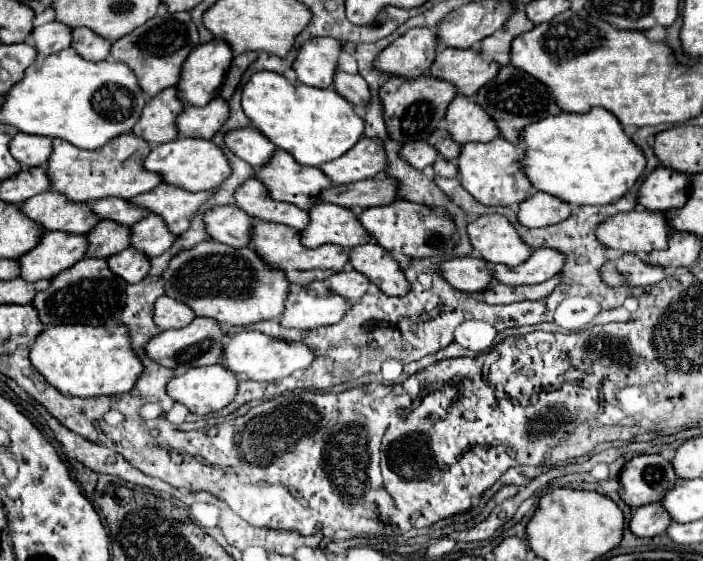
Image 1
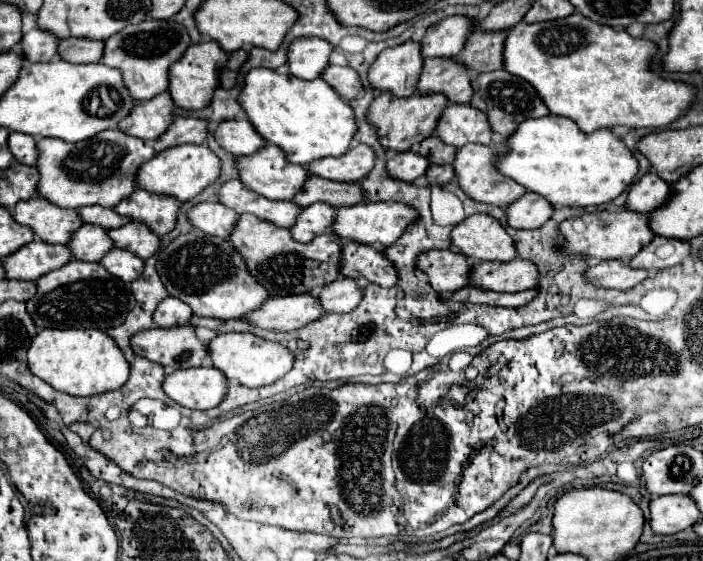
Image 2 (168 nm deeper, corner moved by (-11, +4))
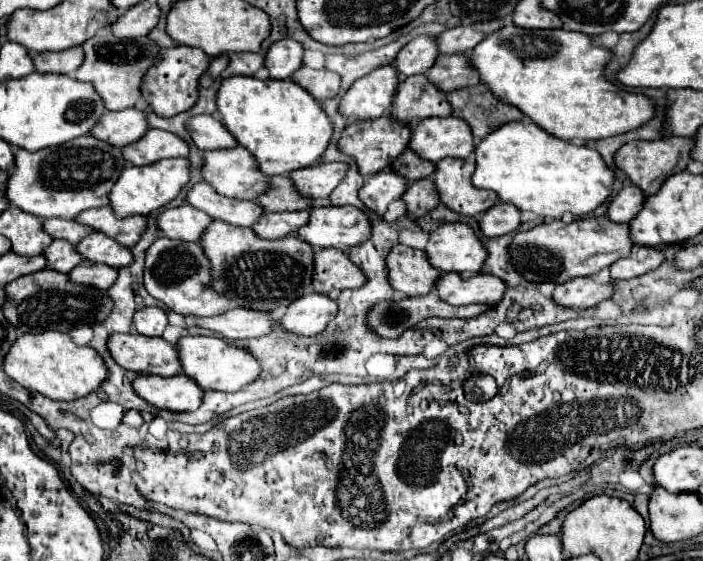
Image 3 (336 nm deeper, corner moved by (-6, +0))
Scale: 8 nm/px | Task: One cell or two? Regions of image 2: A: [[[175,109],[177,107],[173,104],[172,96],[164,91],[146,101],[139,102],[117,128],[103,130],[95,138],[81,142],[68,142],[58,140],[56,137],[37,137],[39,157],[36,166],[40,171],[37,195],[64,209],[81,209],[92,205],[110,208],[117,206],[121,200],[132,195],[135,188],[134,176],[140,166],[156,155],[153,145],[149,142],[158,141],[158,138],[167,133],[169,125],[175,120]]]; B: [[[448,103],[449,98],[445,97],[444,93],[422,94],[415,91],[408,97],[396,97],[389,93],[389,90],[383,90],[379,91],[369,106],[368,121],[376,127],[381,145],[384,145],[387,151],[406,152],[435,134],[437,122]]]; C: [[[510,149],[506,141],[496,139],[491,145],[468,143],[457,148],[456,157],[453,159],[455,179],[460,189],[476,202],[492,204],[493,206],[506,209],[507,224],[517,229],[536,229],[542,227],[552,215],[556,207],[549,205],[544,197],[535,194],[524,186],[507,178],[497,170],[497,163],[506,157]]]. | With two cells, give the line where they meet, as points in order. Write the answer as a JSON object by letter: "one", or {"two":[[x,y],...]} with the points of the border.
{"A":{"two":[[117,127],[133,136],[148,142]]},"B":"one","C":{"two":[[529,191],[512,201],[506,209]]}}

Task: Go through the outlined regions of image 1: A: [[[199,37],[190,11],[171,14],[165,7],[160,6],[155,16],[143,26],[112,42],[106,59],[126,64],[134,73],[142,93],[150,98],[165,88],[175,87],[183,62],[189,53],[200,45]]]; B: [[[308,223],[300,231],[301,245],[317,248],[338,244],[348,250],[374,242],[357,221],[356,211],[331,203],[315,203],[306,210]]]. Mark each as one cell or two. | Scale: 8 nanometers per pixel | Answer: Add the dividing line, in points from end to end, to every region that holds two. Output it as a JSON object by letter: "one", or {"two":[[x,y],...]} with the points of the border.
{"A":"one","B":"one"}

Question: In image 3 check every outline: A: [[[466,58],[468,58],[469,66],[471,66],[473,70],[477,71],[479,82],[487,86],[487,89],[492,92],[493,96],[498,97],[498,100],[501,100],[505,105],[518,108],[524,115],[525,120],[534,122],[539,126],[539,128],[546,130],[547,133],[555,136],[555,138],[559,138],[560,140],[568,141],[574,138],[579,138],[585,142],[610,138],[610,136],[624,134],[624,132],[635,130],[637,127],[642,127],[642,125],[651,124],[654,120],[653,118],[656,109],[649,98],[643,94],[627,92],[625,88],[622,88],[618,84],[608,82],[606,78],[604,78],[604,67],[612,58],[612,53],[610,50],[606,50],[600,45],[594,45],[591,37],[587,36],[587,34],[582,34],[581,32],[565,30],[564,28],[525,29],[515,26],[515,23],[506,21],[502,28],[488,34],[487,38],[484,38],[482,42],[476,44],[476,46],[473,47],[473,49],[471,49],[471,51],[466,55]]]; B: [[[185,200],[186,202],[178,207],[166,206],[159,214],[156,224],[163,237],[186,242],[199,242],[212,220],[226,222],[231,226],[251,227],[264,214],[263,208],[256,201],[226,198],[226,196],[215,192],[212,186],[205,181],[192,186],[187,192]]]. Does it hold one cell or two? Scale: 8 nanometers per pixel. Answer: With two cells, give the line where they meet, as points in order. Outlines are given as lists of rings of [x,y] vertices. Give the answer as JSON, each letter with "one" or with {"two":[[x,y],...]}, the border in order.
{"A":"one","B":{"two":[[185,203],[206,213],[212,219]]}}

